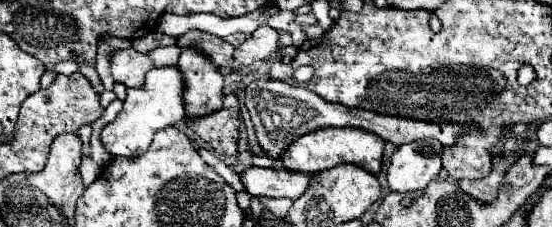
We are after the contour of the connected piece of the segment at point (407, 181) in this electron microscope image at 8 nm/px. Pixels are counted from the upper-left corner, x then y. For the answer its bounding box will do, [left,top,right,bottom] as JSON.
[386,140,442,194]

